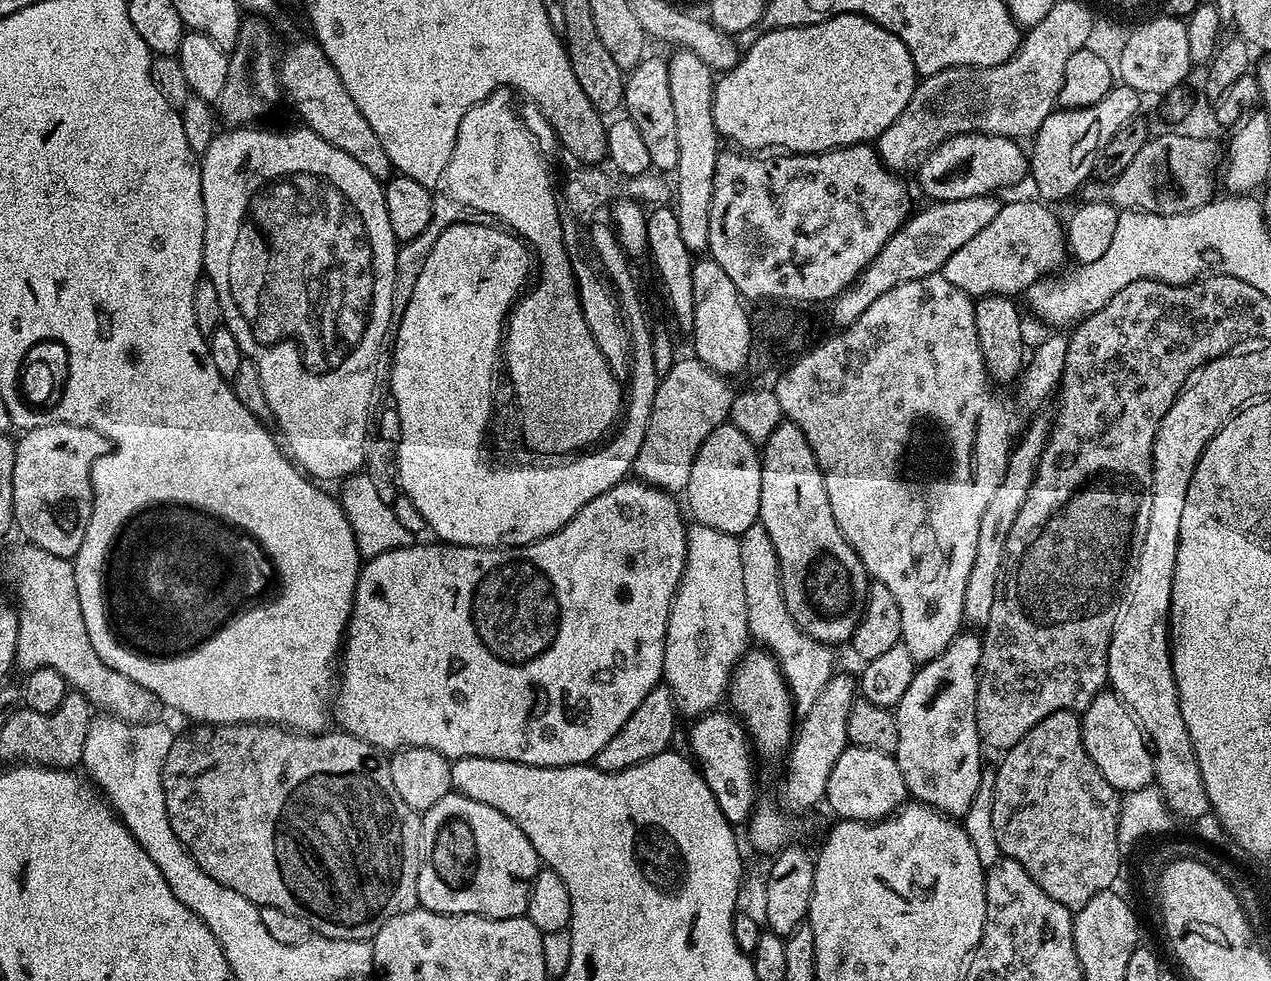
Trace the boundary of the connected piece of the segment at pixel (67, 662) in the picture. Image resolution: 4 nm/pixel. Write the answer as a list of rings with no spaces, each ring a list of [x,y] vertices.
[[[24,542],[21,545],[21,548],[16,548],[9,554],[8,561],[4,564],[4,576],[8,579],[8,584],[12,587],[13,594],[16,595],[14,604],[20,613],[20,630],[18,632],[18,646],[16,647],[16,668],[20,670],[25,668],[25,673],[28,674],[35,672],[37,668],[53,668],[58,670],[58,674],[62,674],[62,678],[68,683],[69,689],[82,693],[88,700],[91,696],[124,696],[124,684],[128,684],[128,696],[132,696],[132,685],[135,682],[130,678],[126,678],[126,674],[118,674],[118,670],[106,666],[106,662],[102,662],[102,658],[98,658],[94,646],[90,646],[90,634],[86,634],[86,618],[82,618],[82,602],[78,600],[75,563],[67,556],[50,554],[46,550],[36,548],[33,544]]]

